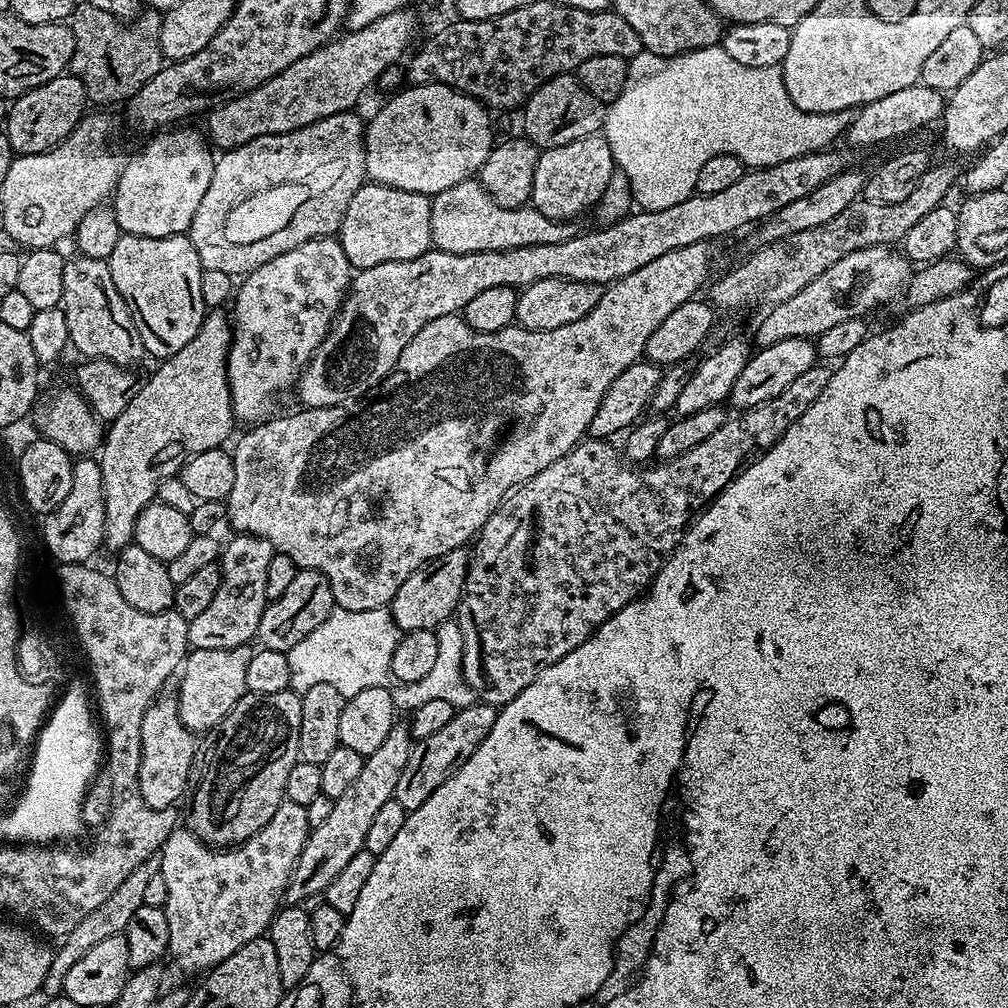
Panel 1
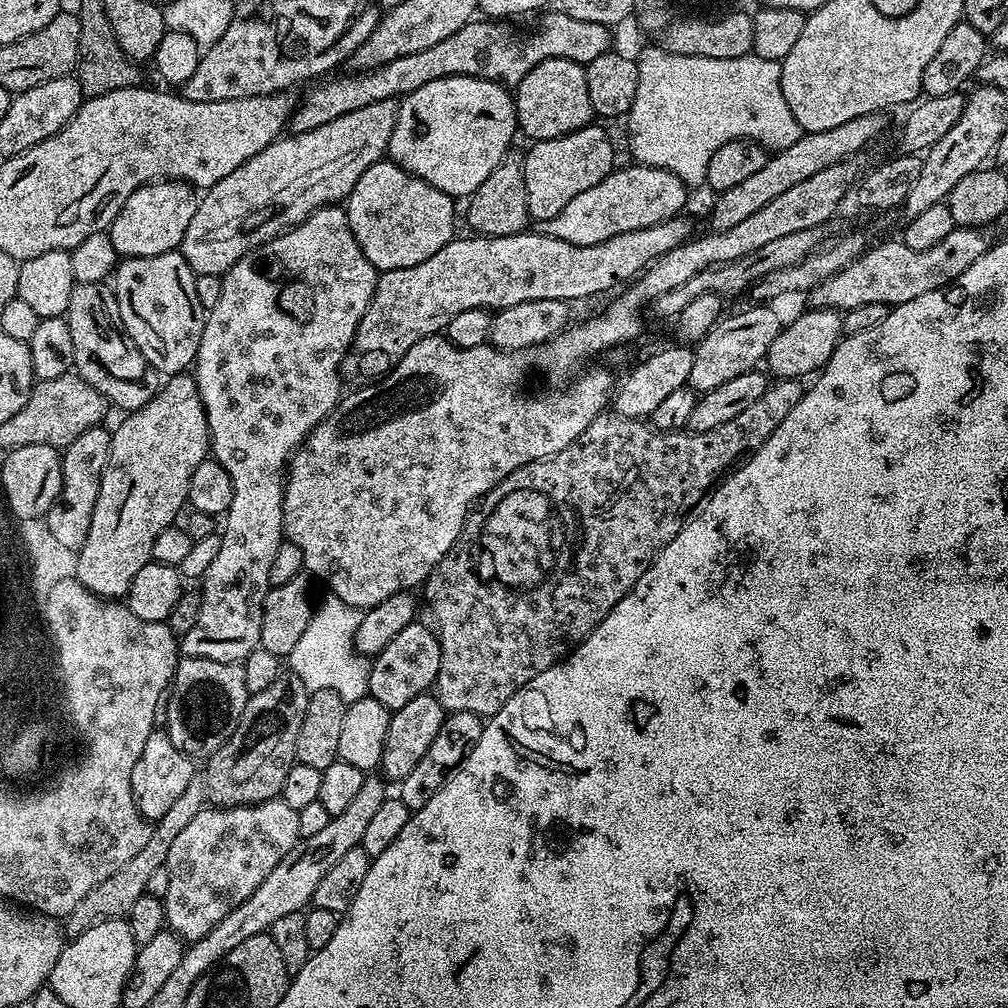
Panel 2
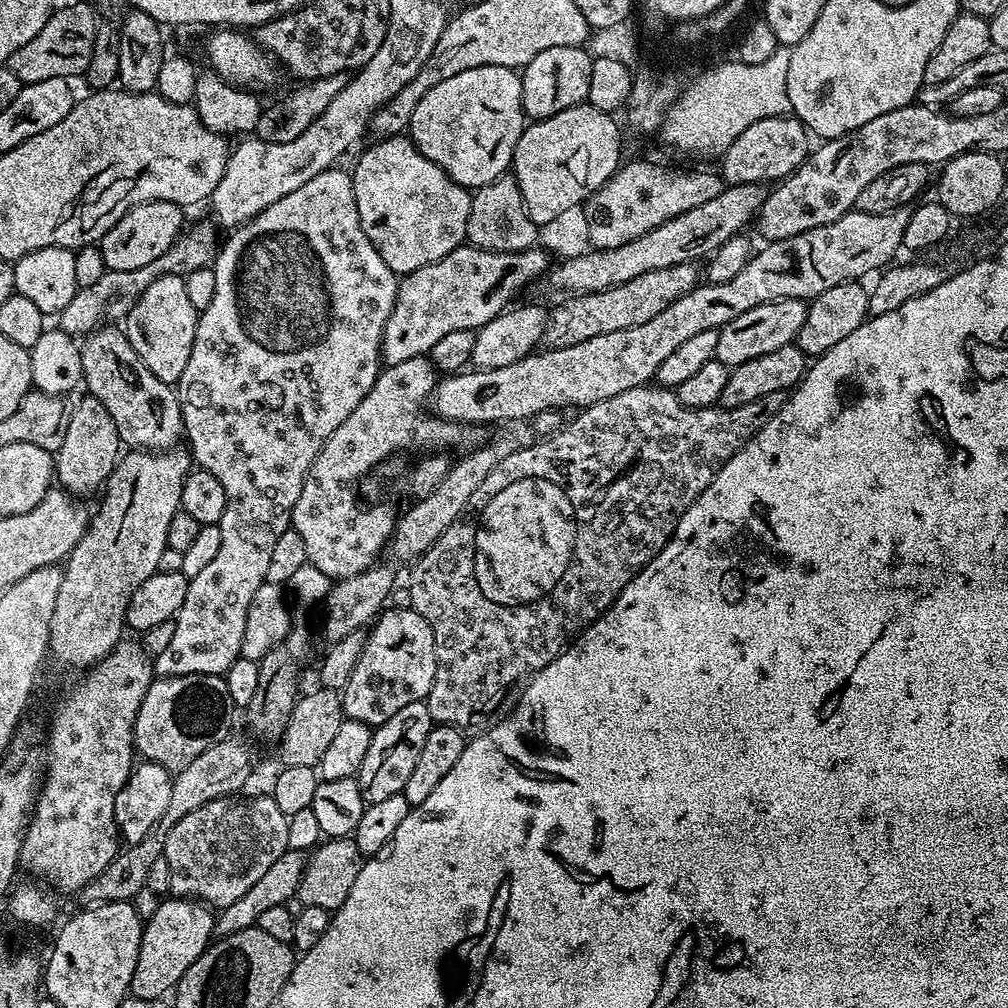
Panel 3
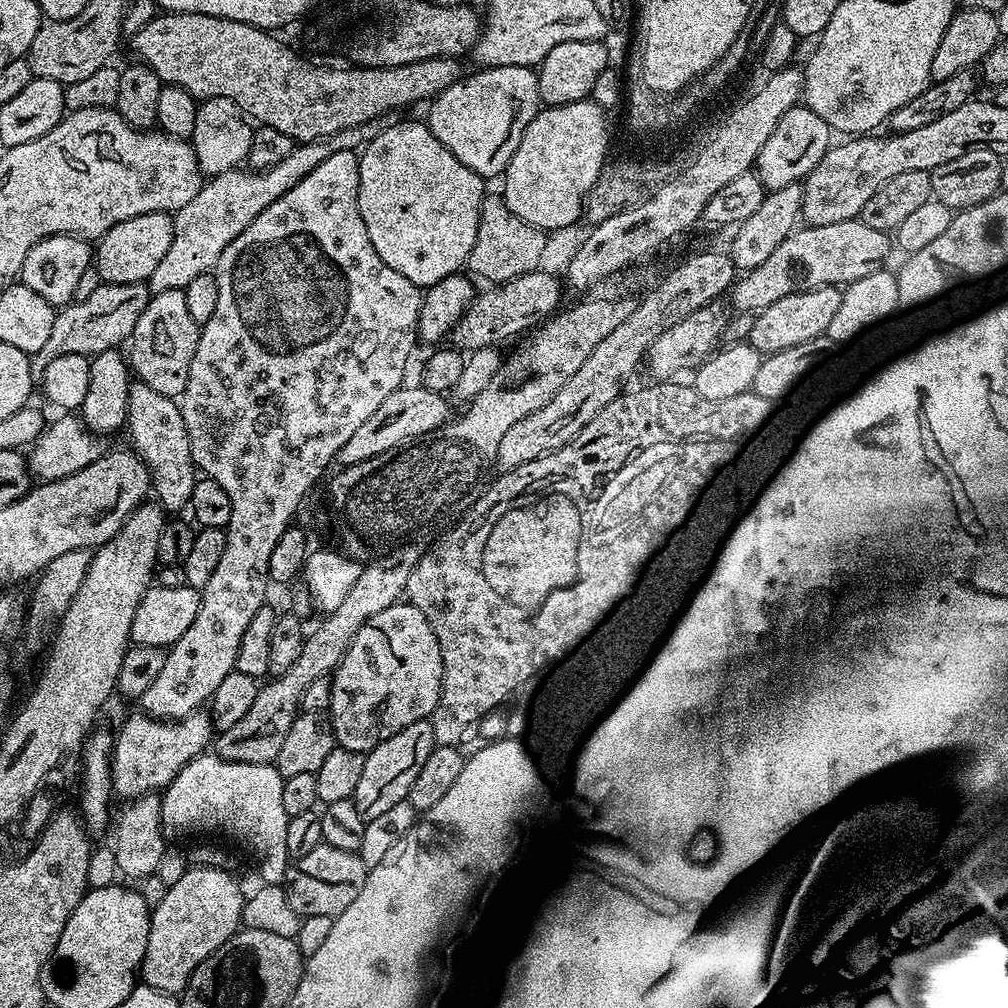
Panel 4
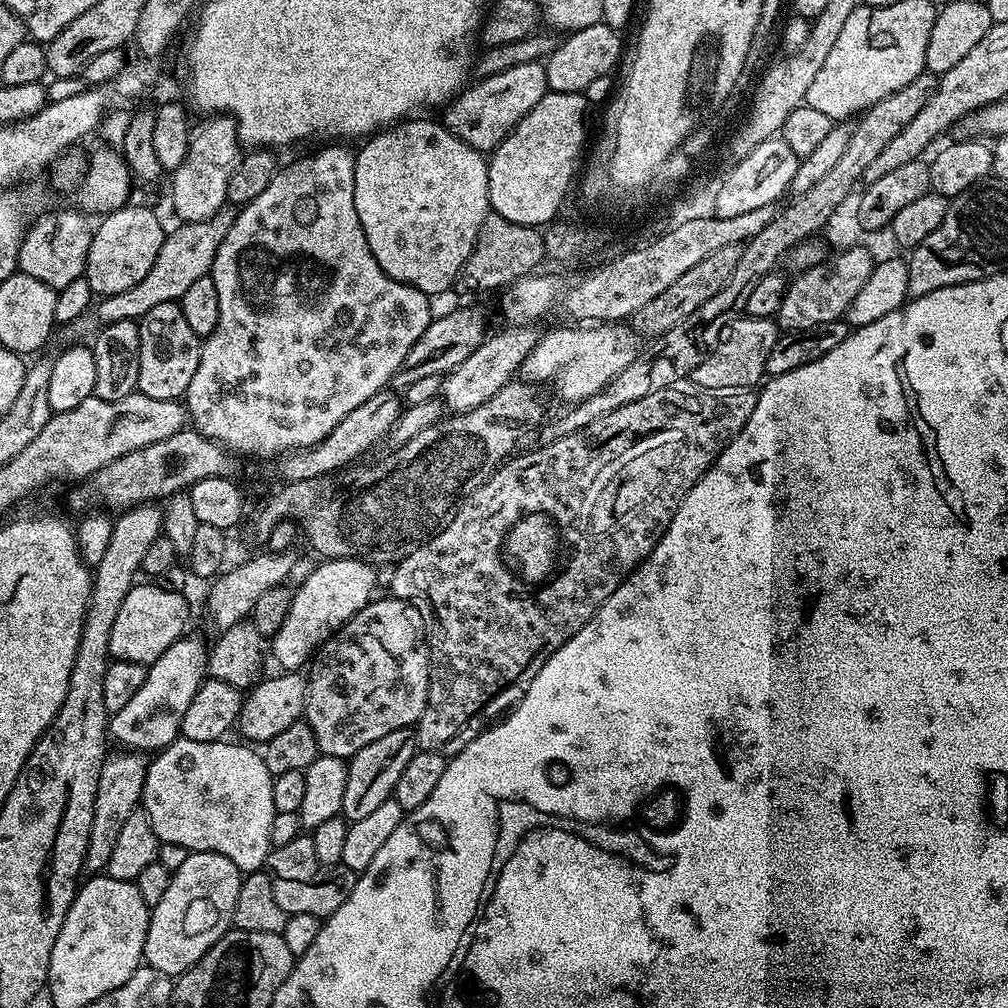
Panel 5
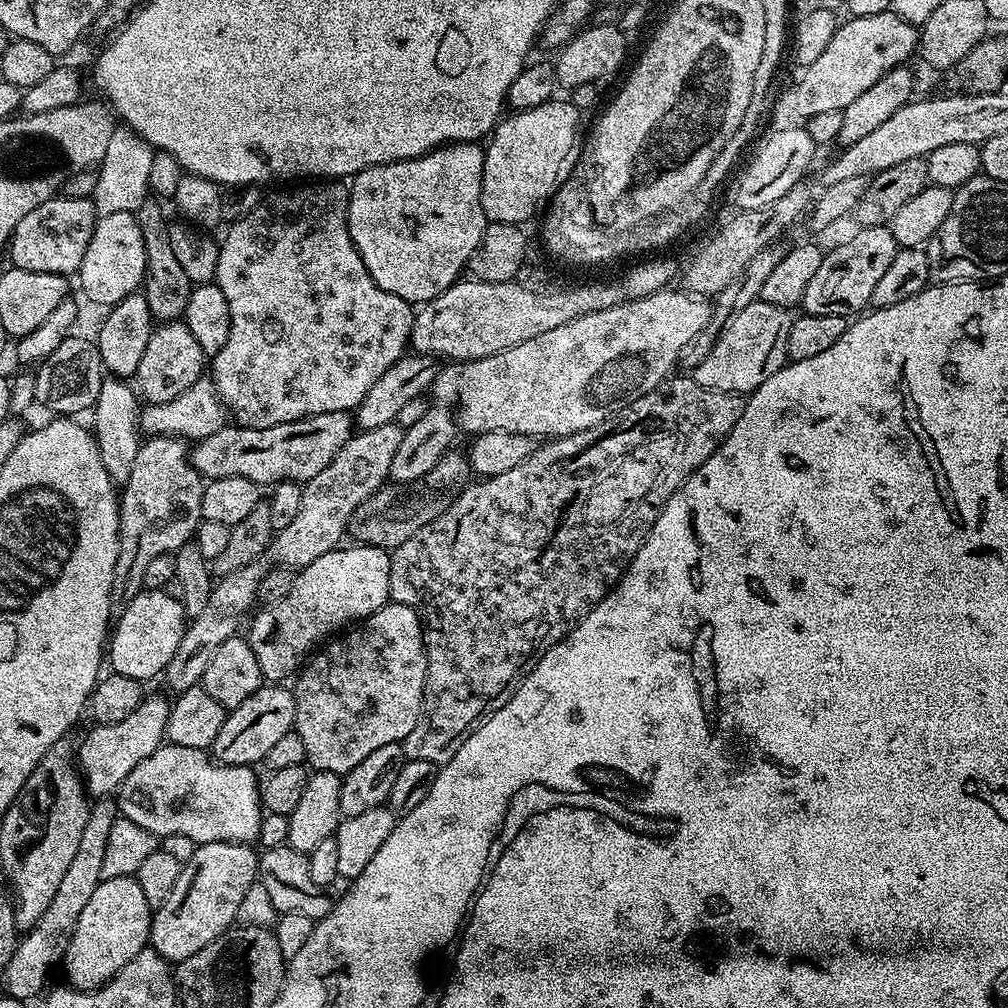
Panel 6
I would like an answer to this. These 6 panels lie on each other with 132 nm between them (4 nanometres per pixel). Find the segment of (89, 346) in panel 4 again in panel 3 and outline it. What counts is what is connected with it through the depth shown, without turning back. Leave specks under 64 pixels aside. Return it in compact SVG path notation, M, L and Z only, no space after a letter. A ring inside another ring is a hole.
M215 223L196 224L192 229L181 231L176 240L170 246L162 258L154 258L147 266L138 266L138 270L114 270L104 271L102 278L94 282L94 286L86 286L77 290L74 298L70 298L70 306L58 313L58 327L63 332L69 332L71 336L83 338L89 332L109 322L120 322L127 317L136 304L136 299L154 282L163 276L184 276L199 268L207 268L213 263L214 253L218 248L216 232L218 228Z

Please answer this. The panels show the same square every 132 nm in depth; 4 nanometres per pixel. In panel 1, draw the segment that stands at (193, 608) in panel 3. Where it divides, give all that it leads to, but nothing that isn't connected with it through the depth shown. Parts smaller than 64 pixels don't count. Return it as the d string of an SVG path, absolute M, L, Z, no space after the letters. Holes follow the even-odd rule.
M323 236L302 242L302 246L286 254L278 254L278 258L266 262L266 266L258 266L258 270L248 273L239 281L230 304L232 345L228 351L232 415L239 423L241 420L244 426L255 426L277 415L276 396L297 387L304 365L326 338L333 318L340 313L340 306L348 295L353 275L353 266L346 258L346 250L342 250L339 239ZM236 534L223 545L222 555L218 561L220 566L220 585L218 594L210 601L210 606L198 614L198 618L188 621L188 642L192 648L202 650L226 650L234 646L248 644L255 637L258 622L262 622L264 607L269 600L266 598L266 569L270 566L270 558L274 549L268 540L257 536Z

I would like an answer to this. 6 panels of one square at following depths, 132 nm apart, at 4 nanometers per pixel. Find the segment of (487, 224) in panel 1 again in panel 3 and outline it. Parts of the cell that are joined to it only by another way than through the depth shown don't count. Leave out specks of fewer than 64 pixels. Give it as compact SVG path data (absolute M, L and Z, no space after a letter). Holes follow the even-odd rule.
M632 160L623 165L615 174L586 201L589 222L589 238L591 247L617 248L634 238L642 238L650 230L662 226L662 222L670 222L670 218L678 218L678 214L686 214L686 210L694 210L694 206L702 206L702 202L710 202L726 187L719 171L712 172L671 172L668 168L659 168L648 160Z

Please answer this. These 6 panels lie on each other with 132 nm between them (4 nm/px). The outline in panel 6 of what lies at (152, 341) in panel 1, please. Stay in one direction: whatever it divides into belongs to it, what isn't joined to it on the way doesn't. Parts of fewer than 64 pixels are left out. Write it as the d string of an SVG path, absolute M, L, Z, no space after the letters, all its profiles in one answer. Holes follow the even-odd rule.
M178 319L160 322L153 327L150 342L146 342L146 351L142 353L142 362L138 362L134 380L139 395L147 403L161 404L170 402L170 398L178 398L182 390L194 386L194 382L201 379L205 372L206 357L202 346L198 346L198 341L194 339L194 334L190 334L183 319Z

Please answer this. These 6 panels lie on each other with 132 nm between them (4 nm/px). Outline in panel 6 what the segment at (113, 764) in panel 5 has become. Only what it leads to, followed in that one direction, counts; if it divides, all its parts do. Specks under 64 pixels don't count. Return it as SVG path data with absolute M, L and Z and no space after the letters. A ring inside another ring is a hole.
M97 799L89 807L86 827L82 829L82 842L78 842L78 850L74 853L74 858L70 861L58 890L54 893L54 899L50 901L50 906L46 906L46 914L38 918L35 926L27 929L19 937L16 952L2 973L4 988L8 991L5 993L11 999L31 1002L36 995L39 997L45 991L44 983L47 982L52 967L55 964L57 967L63 961L70 946L70 938L74 934L74 926L78 926L82 909L86 907L86 902L90 902L90 894L98 890L100 881L104 879L102 862L106 858L106 842L110 839L110 826L114 826L116 819L118 819L118 808L111 799Z

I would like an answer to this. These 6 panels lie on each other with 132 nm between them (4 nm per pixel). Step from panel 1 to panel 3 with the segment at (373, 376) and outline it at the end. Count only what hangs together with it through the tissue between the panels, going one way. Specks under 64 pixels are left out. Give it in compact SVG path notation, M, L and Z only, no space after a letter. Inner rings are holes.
M461 246L450 250L446 258L438 258L438 262L430 262L430 266L422 266L418 270L407 273L396 285L396 301L394 310L384 327L380 354L385 365L406 362L406 358L428 356L434 345L445 334L454 330L475 330L481 328L490 318L513 303L512 300L523 288L528 288L536 279L549 271L549 253L537 246L527 248L525 252L491 252L485 248Z

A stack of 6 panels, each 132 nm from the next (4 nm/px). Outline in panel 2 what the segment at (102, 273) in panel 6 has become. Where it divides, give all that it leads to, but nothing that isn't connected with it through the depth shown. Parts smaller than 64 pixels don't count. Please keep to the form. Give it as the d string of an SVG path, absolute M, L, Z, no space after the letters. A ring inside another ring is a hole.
M157 180L134 190L107 230L117 257L150 258L154 254L177 251L186 226L190 226L190 218L194 218L197 203L198 196L192 185L180 180Z

